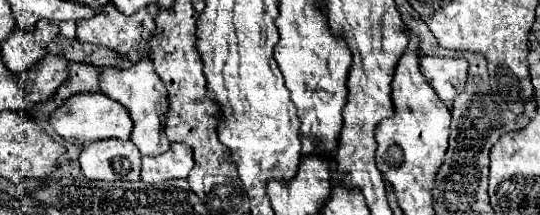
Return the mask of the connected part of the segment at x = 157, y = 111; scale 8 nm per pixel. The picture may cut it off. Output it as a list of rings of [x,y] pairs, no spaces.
[[[141,58],[139,62],[135,62],[131,68],[105,68],[99,76],[99,90],[103,94],[107,94],[109,98],[117,100],[119,104],[123,104],[133,120],[133,132],[131,132],[131,142],[139,148],[141,154],[161,154],[165,150],[169,150],[171,142],[165,136],[165,84],[163,80],[157,76],[153,62],[149,58]]]

